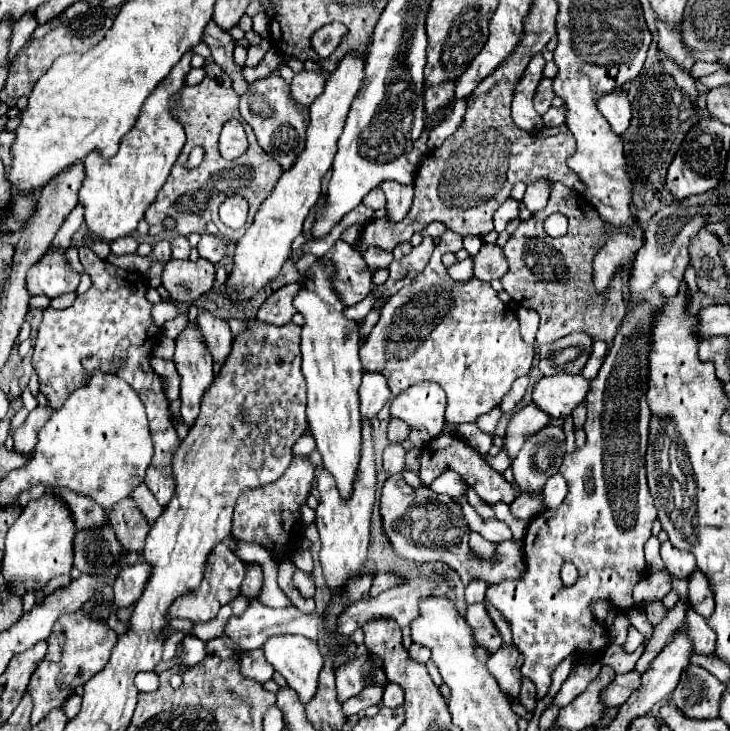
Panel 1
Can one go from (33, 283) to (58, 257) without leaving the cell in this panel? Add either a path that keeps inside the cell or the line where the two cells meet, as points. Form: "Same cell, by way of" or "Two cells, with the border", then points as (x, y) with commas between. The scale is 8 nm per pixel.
Same cell, by way of (50, 273)

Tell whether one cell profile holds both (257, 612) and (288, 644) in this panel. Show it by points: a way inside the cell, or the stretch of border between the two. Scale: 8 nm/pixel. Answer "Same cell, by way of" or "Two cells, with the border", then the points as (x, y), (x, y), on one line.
Two cells, with the border (263, 649), (264, 644), (268, 641), (268, 638), (277, 635), (302, 635), (306, 638), (309, 638), (310, 640), (319, 642)

